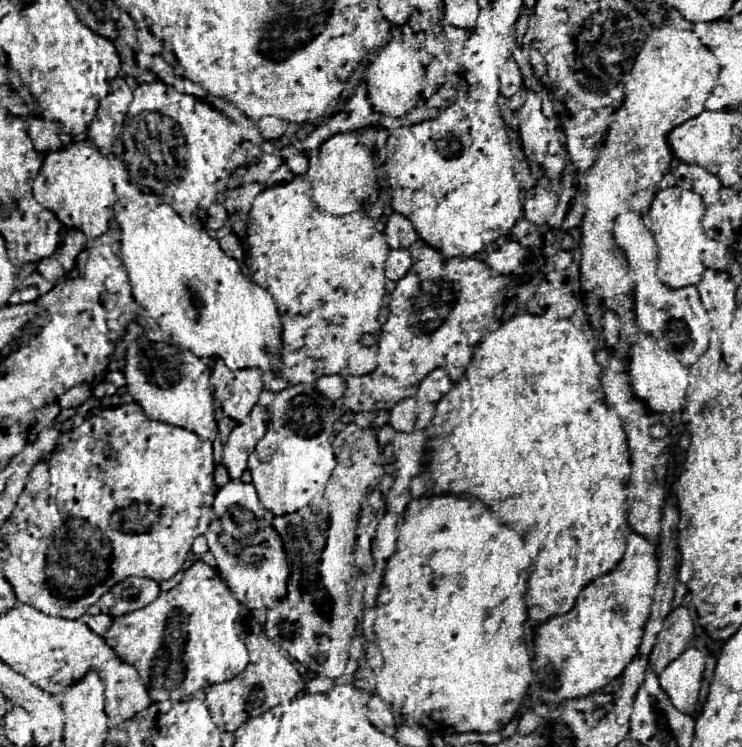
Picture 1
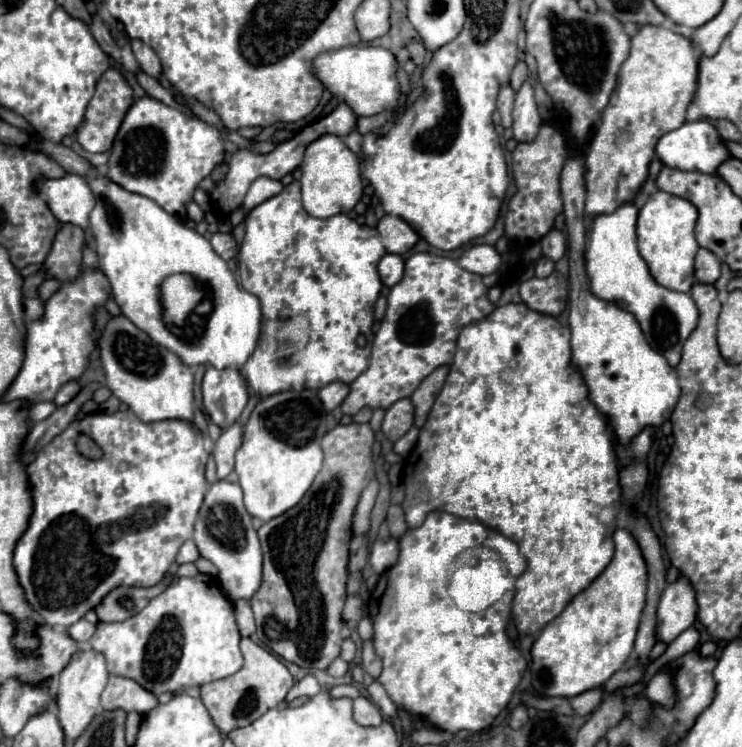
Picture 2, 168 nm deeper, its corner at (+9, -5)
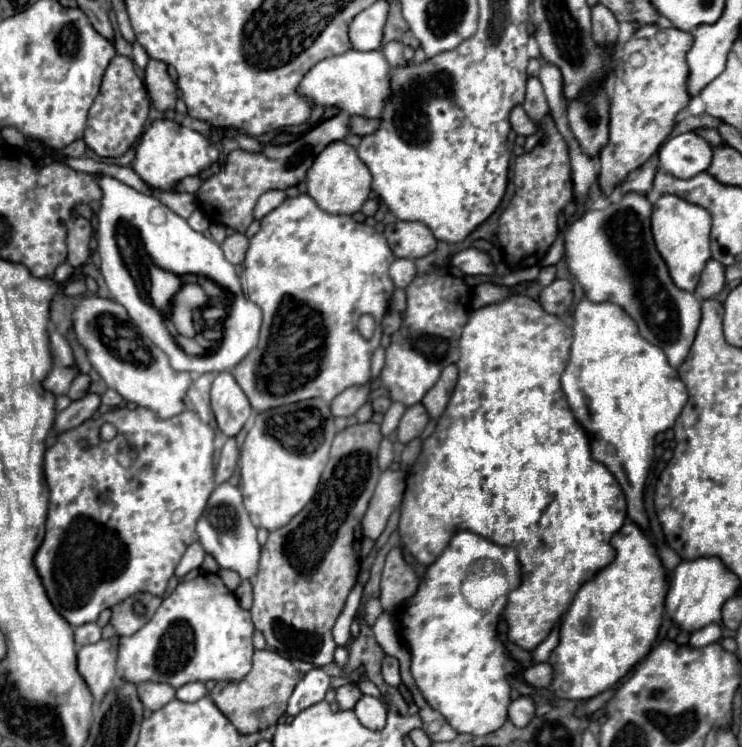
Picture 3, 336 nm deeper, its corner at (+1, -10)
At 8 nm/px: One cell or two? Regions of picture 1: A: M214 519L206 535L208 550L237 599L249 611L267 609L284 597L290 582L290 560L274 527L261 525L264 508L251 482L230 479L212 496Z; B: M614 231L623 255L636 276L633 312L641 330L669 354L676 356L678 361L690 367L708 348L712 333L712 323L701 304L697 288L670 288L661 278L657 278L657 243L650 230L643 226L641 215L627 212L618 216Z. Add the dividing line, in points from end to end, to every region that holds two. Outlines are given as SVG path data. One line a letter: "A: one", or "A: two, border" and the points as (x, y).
A: one
B: one

